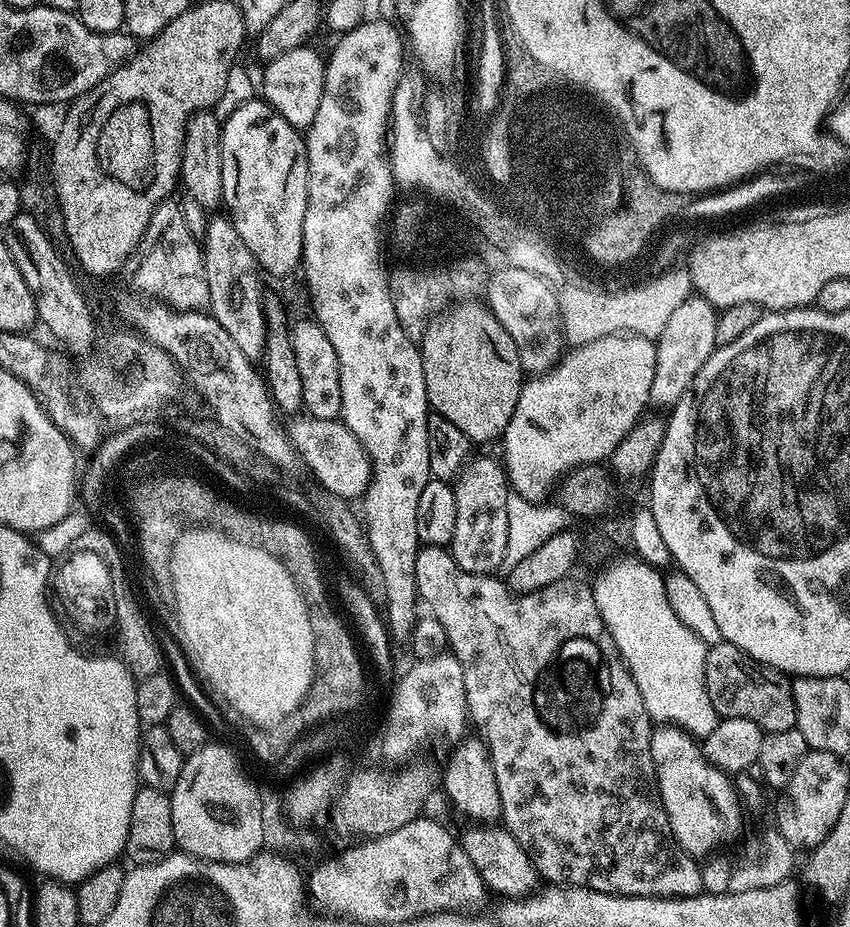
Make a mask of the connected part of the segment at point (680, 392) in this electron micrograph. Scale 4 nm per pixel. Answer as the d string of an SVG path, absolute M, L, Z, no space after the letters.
M699 294L688 296L686 302L682 302L682 306L678 306L678 310L674 310L674 314L670 314L666 326L662 326L662 334L657 336L654 341L656 365L654 366L654 382L650 385L650 398L648 399L648 403L653 409L656 407L671 410L687 394L689 386L698 374L698 370L702 370L702 366L710 358L710 354L715 352L718 347L716 343L717 315L717 309L713 308L712 303Z

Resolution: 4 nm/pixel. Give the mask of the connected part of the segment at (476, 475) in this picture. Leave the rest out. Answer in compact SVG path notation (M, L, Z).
M488 456L469 459L461 468L454 481L454 502L458 502L458 519L454 525L454 538L450 551L454 562L467 572L474 574L492 574L505 567L504 555L506 554L506 534L510 530L510 522L506 522L506 498L510 491L508 473L504 471L503 463L499 459L491 460Z

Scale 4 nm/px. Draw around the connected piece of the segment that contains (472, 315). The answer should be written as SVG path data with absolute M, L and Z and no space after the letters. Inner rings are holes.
M471 299L462 301L453 309L446 310L439 319L439 323L432 325L427 331L427 344L419 345L420 357L422 358L422 370L426 378L426 394L428 395L428 407L435 415L444 416L450 422L454 422L454 426L458 426L458 430L462 430L462 434L466 434L469 441L484 444L487 440L499 441L504 435L506 426L510 422L510 418L514 414L514 406L518 406L518 398L520 391L524 388L526 373L522 362L520 361L520 351L518 346L514 346L514 338L510 338L510 334L506 334L506 330L502 326L502 322L498 322L498 318L494 318L494 314L489 310L487 303L481 302L479 299Z

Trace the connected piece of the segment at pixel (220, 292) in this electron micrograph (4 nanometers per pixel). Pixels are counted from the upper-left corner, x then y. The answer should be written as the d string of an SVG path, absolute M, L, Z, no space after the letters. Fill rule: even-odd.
M231 219L207 221L202 232L202 251L204 253L204 273L208 283L208 308L218 326L230 334L230 339L253 362L264 359L264 301L260 296L260 264L250 254L250 246L238 235ZM204 235L204 236L203 236Z

